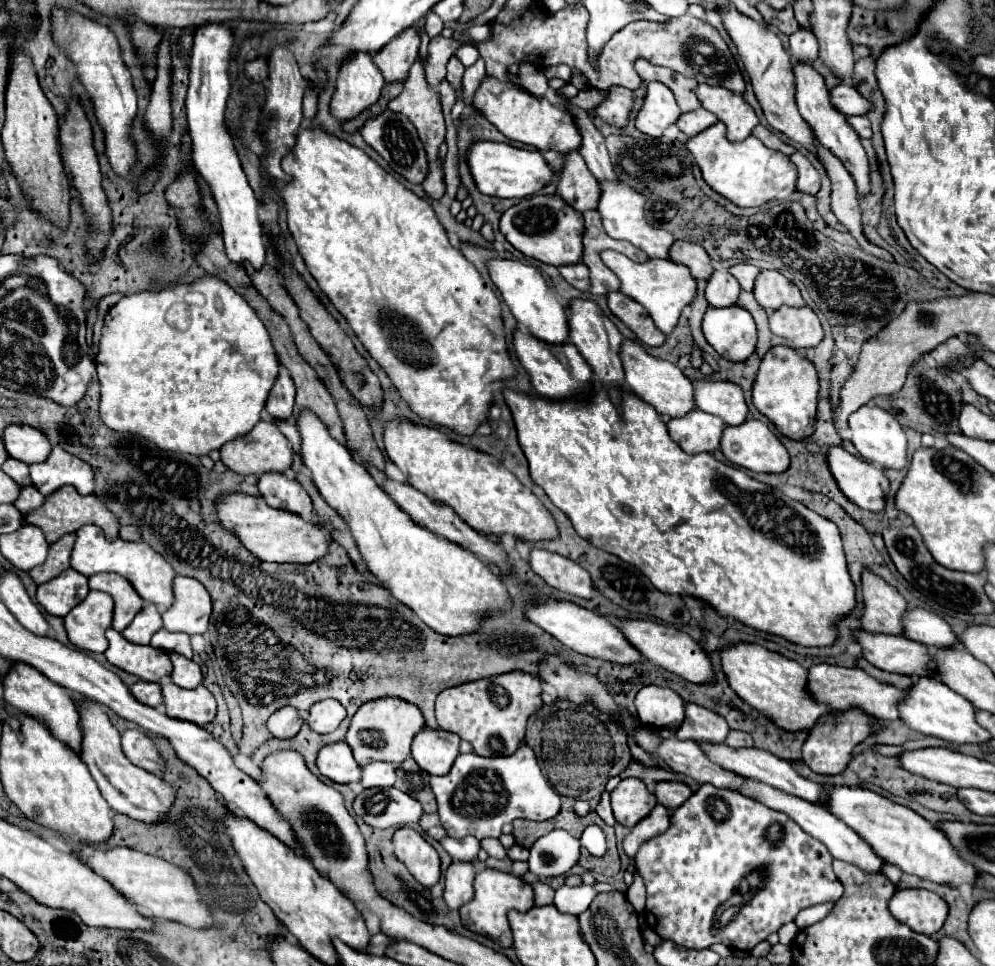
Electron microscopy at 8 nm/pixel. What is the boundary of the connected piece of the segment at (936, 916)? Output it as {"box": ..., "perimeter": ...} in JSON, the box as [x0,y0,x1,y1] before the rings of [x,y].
{"box":[889,890,947,936],"perimeter":[[[897,890],[889,900],[891,914],[913,932],[933,936],[947,918],[947,902],[929,890]]]}

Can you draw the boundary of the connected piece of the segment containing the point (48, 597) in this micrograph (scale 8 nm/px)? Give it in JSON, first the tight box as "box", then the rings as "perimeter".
{"box":[37,568,89,618],"perimeter":[[[73,568],[63,570],[53,580],[37,588],[37,602],[47,614],[63,618],[73,606],[77,606],[89,594],[87,578]]]}

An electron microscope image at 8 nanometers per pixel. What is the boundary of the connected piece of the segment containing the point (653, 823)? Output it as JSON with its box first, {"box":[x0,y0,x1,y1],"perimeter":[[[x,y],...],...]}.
{"box":[623,804,669,858],"perimeter":[[[657,804],[651,814],[647,818],[643,818],[635,828],[631,828],[631,832],[623,838],[623,852],[633,858],[639,850],[639,846],[653,838],[653,836],[659,836],[663,834],[665,830],[669,828],[669,816],[667,816],[667,808]]]}

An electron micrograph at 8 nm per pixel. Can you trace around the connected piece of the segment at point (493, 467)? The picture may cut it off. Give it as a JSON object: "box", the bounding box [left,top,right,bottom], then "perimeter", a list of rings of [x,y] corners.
{"box":[385,420,559,542],"perimeter":[[[393,420],[385,426],[385,450],[413,488],[431,500],[439,500],[455,510],[473,530],[487,536],[511,534],[517,540],[541,542],[559,538],[557,524],[539,498],[527,490],[503,464],[469,446],[451,442],[443,432],[409,420]]]}

